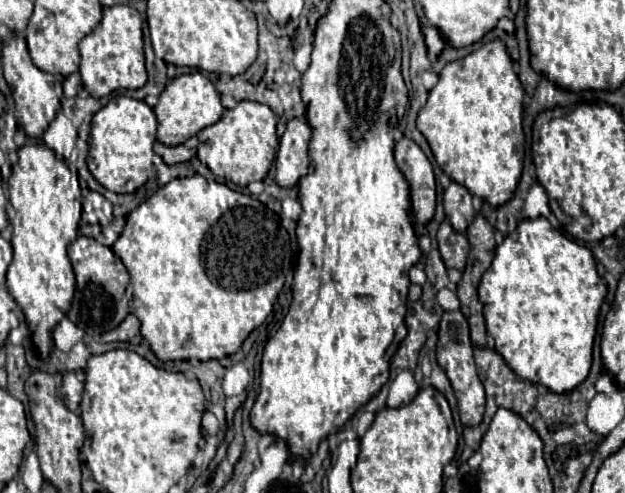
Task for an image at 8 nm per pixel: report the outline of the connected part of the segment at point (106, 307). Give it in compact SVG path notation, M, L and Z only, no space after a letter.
M79 235L67 251L77 277L77 289L71 309L65 317L73 321L79 329L83 329L87 335L97 339L99 335L115 329L129 315L129 301L125 295L125 289L129 285L129 273L121 259L115 257L109 247L85 235Z

